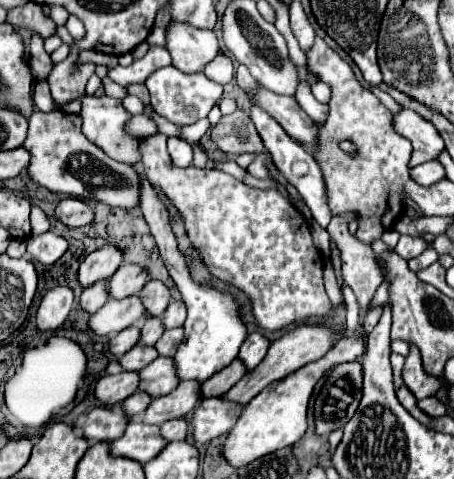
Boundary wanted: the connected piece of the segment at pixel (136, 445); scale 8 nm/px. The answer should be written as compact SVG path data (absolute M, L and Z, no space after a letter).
M141 421L127 423L123 435L109 443L111 457L127 457L137 463L151 461L167 443L159 439L159 427Z

